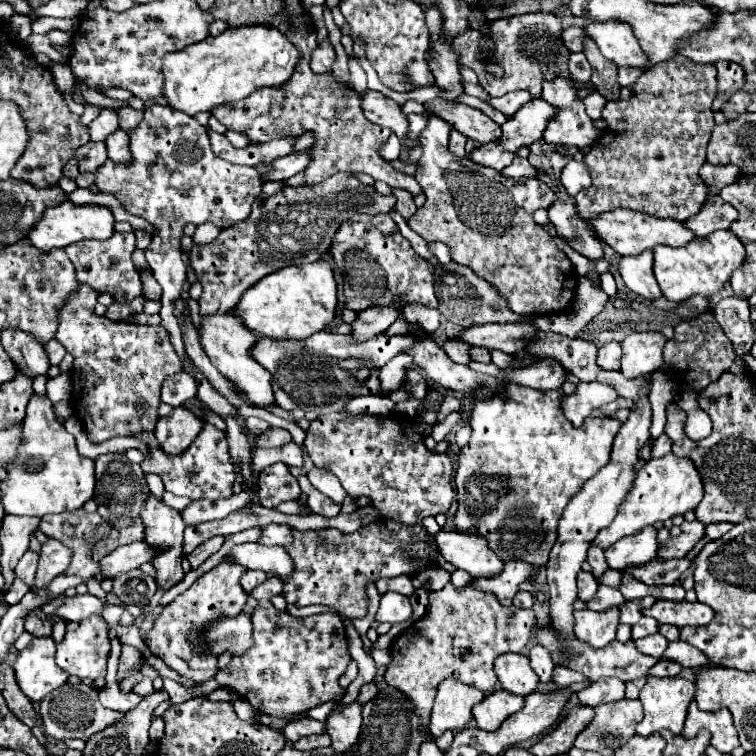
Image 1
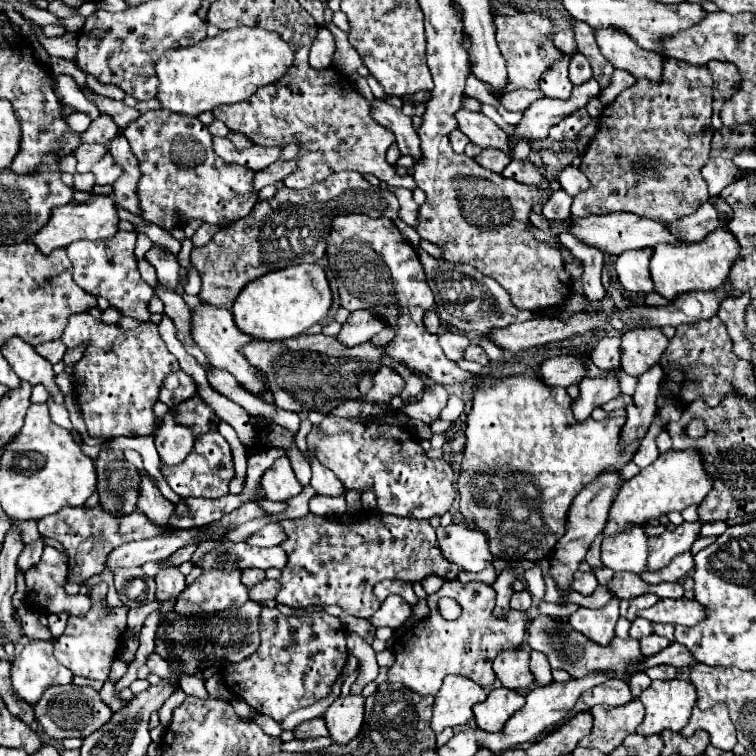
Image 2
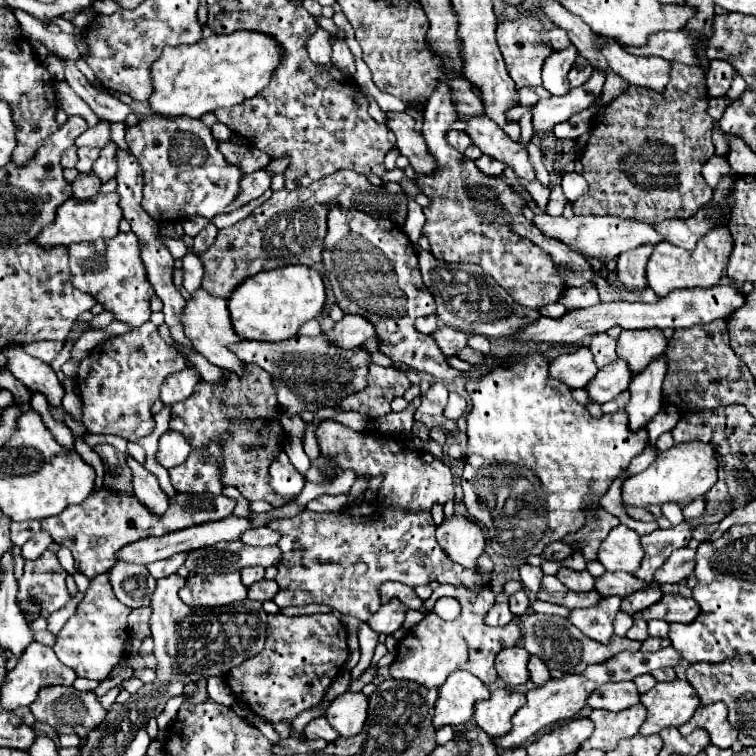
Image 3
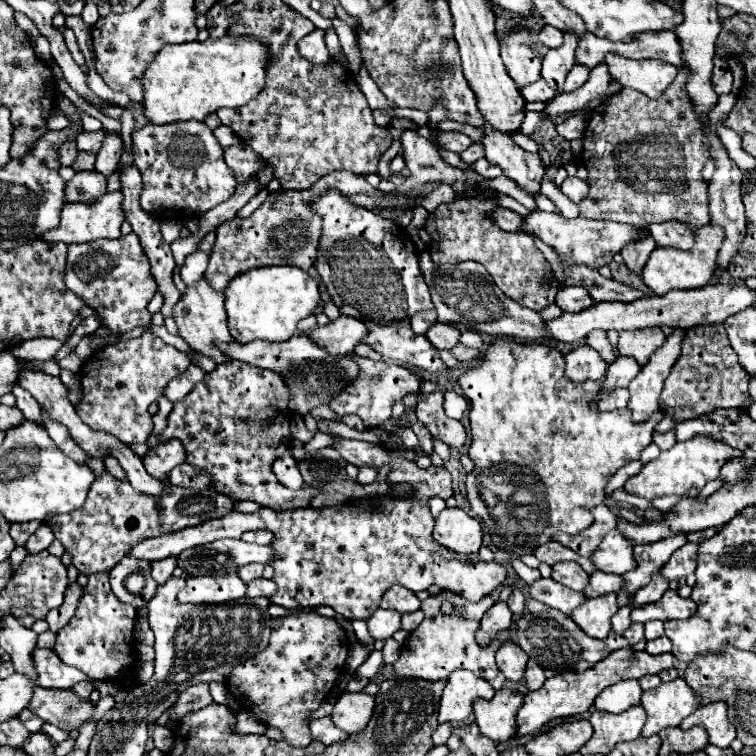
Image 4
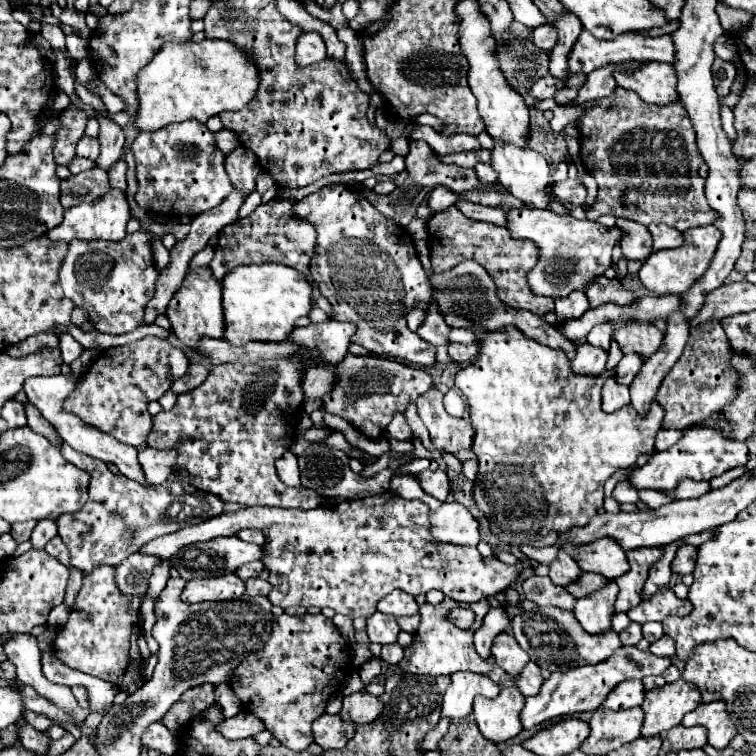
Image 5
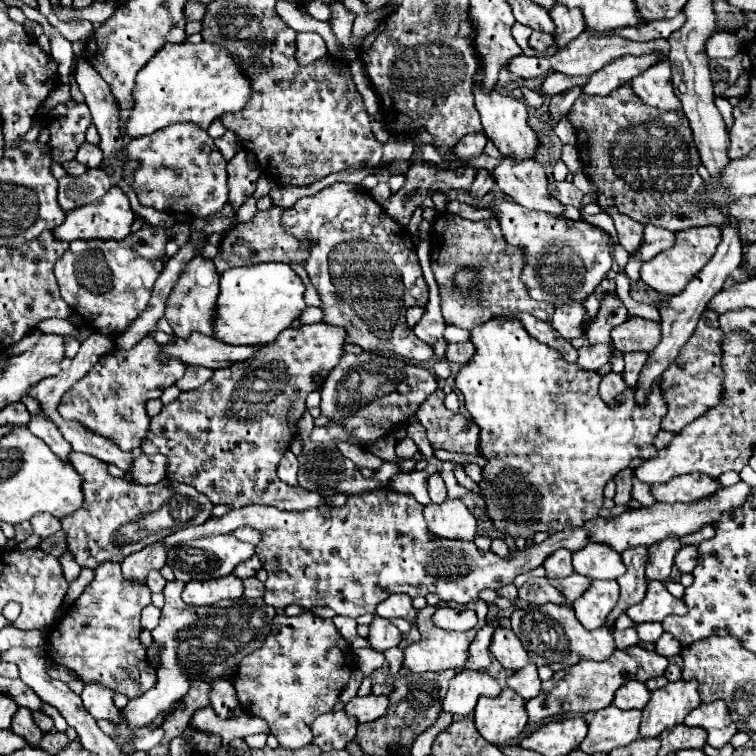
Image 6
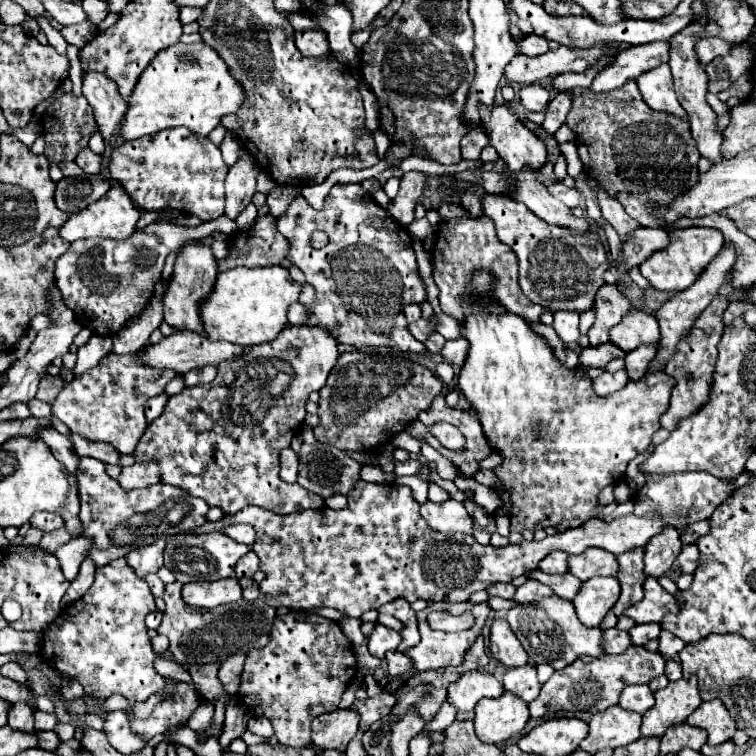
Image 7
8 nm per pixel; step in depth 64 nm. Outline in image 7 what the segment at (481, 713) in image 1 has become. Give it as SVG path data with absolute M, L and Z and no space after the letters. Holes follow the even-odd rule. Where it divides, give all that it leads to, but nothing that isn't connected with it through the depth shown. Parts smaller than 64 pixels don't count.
M510 692L500 698L480 700L474 708L474 728L482 742L500 744L522 732L530 714L528 704Z

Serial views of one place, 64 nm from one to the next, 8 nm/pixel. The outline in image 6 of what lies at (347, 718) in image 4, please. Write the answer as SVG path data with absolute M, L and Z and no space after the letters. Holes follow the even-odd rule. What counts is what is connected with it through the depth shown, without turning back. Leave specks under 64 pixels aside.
M370 694L370 696L364 696L364 698L360 698L360 696L352 698L346 704L344 710L348 712L348 716L358 718L358 723L366 724L374 722L380 716L384 716L386 710L388 710L388 704L390 704L388 696L374 696L374 694Z

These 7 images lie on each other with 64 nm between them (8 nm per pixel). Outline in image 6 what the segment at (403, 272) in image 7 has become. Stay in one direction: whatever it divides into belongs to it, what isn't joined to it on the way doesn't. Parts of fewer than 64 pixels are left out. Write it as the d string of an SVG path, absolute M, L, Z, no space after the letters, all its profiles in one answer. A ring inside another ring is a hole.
M334 182L332 186L320 190L316 196L300 198L292 208L284 210L282 226L286 232L296 236L296 240L300 240L300 244L306 248L310 244L310 238L318 240L318 244L312 244L308 248L304 270L308 272L310 282L320 294L322 322L342 326L346 330L346 344L356 344L362 350L370 352L390 350L394 354L418 362L428 362L434 358L432 346L424 344L422 340L416 340L416 336L412 336L412 330L406 324L408 306L428 304L428 284L422 276L412 234L384 212L384 208L374 202L368 190L364 190L360 184Z

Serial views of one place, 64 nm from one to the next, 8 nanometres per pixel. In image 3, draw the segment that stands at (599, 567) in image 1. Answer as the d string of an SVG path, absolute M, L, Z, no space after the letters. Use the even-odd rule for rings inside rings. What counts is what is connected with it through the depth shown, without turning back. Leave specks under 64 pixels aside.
M596 508L596 518L594 520L588 520L586 526L580 530L580 532L574 532L574 534L568 534L562 538L562 542L568 542L576 548L580 548L580 554L586 558L586 560L596 560L596 548L600 546L600 542L608 536L608 532L618 526L618 518L608 514L604 508Z

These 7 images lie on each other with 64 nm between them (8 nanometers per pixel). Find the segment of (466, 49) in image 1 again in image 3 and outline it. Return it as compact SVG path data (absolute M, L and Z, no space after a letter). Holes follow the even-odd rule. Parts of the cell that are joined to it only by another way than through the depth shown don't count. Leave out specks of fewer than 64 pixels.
M518 18L512 22L502 22L498 26L498 46L500 52L504 56L508 74L512 76L512 80L516 82L518 88L524 86L538 86L540 84L540 70L544 64L544 56L548 56L548 52L552 52L548 46L542 44L544 40L544 32L542 32L542 24L536 18Z

